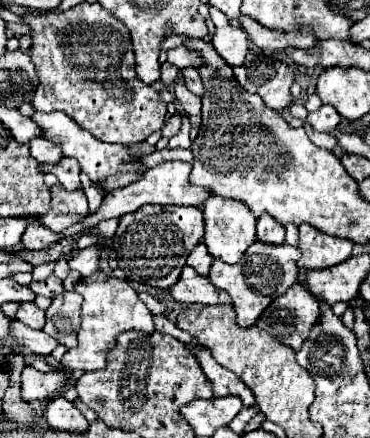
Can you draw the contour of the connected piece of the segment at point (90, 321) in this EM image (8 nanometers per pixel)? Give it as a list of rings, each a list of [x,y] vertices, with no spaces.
[[[95,270],[91,276],[81,278],[75,284],[75,292],[79,292],[85,300],[83,300],[83,314],[81,314],[81,330],[79,330],[79,344],[71,350],[67,350],[67,354],[63,356],[61,364],[65,370],[101,370],[105,368],[105,356],[109,354],[109,350],[115,346],[115,338],[125,332],[125,330],[143,330],[143,332],[153,332],[155,324],[153,324],[153,314],[149,312],[149,308],[139,300],[137,292],[131,288],[131,284],[127,280],[115,278],[105,274],[103,270]]]

